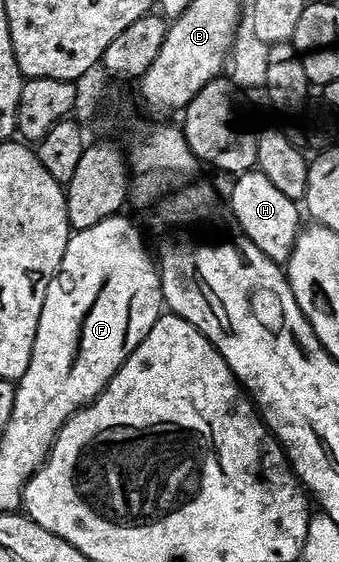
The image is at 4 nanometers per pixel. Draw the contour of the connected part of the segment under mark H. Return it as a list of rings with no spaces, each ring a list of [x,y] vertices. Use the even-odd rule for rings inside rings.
[[[260,170],[242,172],[237,176],[235,190],[227,197],[227,207],[236,220],[243,234],[267,254],[275,263],[284,265],[288,261],[291,250],[295,246],[295,238],[300,234],[303,227],[302,209],[298,201],[287,198],[279,189],[268,180],[267,174]]]

